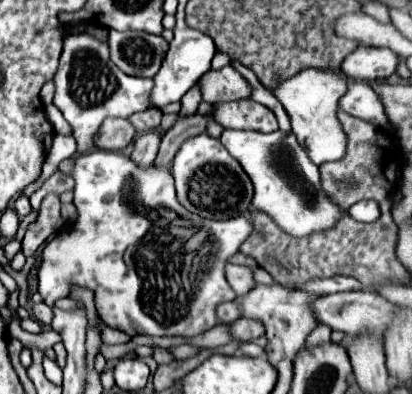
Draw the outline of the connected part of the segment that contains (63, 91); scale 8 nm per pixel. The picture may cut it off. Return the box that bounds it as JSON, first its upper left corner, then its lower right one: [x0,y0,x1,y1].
[54,33,152,153]

